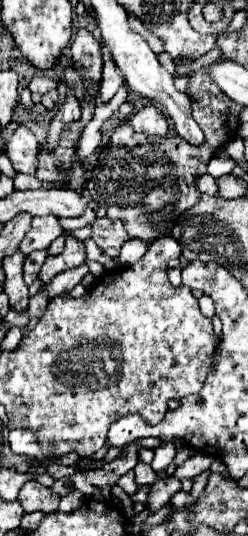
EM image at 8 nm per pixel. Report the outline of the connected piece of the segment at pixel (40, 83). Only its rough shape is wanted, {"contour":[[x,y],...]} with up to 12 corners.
{"contour":[[34,77],[28,89],[44,93],[56,89],[54,79]]}

